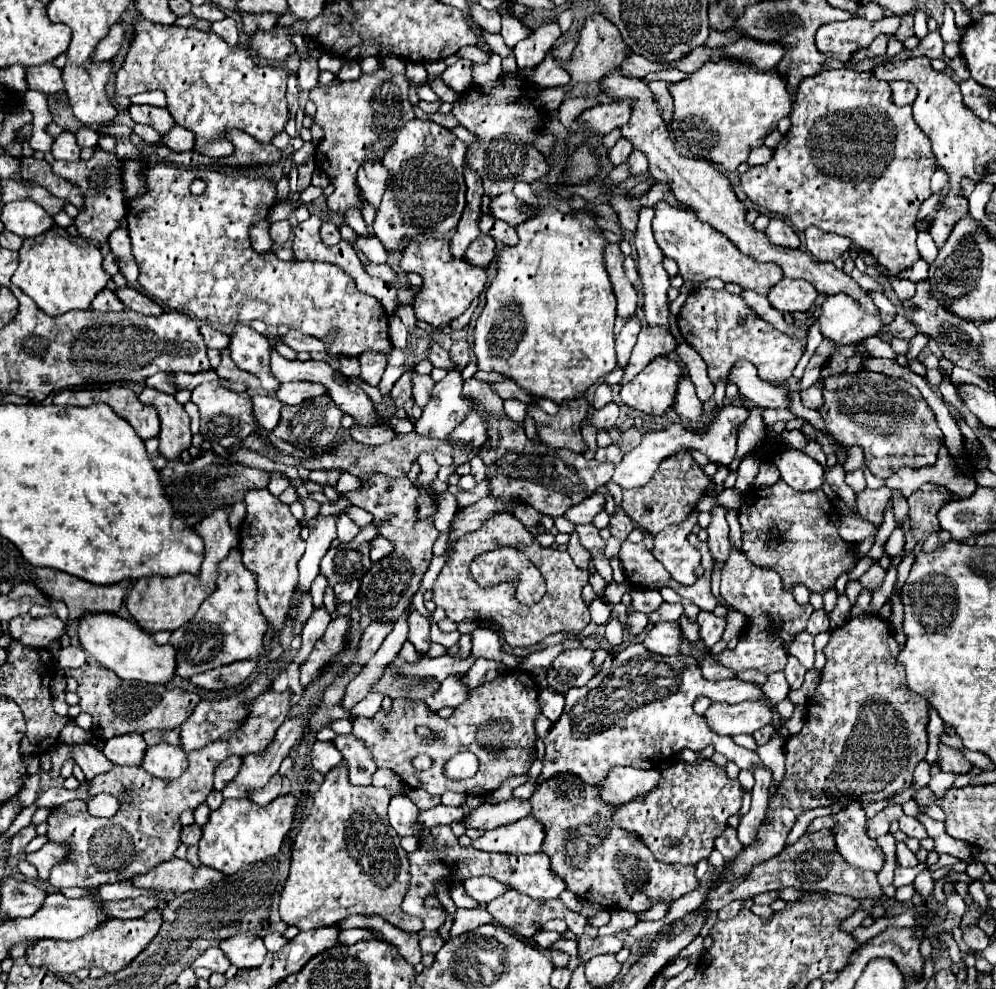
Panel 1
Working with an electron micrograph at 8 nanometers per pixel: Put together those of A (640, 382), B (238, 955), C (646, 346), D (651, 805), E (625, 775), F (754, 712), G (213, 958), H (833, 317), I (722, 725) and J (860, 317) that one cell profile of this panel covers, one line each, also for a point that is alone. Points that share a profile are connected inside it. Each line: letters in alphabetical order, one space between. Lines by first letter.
A
B
C
D
E
F I
G
H J

